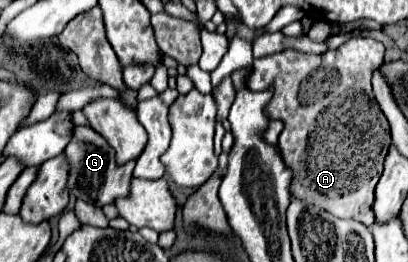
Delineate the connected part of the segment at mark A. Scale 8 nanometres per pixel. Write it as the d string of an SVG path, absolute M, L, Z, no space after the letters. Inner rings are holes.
M353 35L339 49L323 55L311 55L295 49L285 49L253 61L253 71L247 77L247 89L267 91L273 89L273 97L265 107L269 119L281 119L283 131L279 135L281 155L285 165L293 171L291 193L305 203L317 205L341 219L357 219L371 227L375 223L373 201L375 185L383 171L383 159L391 145L391 133L383 111L379 109L371 91L371 73L383 63L385 47L373 37Z

